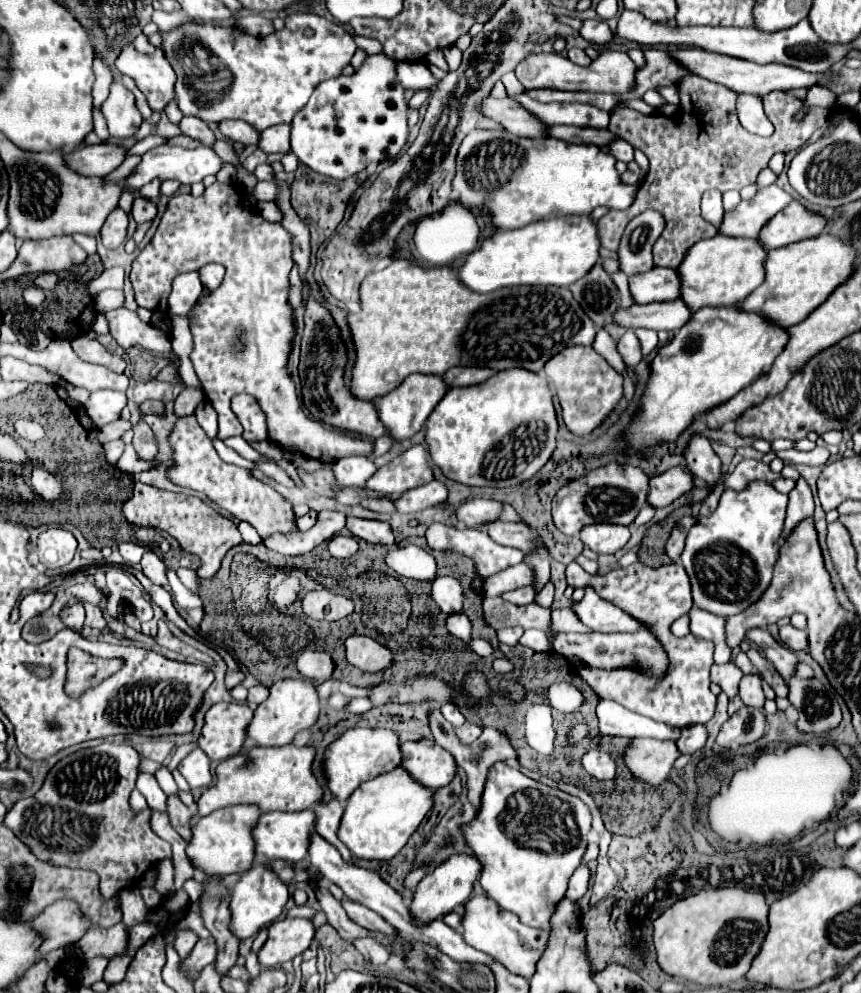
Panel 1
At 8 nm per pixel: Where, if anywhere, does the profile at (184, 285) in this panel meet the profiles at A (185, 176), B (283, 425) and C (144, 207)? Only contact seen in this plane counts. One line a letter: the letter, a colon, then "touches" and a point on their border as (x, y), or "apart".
A: apart
B: touches (172, 285)
C: apart

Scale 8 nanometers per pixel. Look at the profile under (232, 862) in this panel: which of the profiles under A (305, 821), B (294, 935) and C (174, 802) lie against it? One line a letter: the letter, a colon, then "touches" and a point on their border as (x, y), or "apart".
A: touches (252, 836)
B: apart
C: touches (191, 830)

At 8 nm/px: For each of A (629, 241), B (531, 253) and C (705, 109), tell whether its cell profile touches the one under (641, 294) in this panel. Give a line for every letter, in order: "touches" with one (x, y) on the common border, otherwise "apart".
A: touches (640, 272)
B: apart
C: touches (665, 267)

